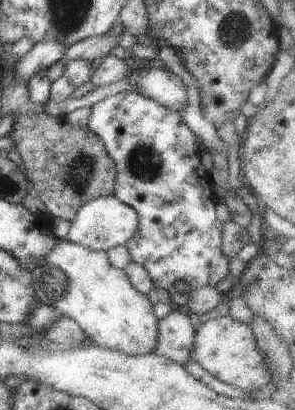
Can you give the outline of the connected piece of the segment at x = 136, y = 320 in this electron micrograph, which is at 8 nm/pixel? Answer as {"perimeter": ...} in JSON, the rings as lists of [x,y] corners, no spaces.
{"perimeter":[[[58,238],[49,254],[45,254],[39,260],[32,277],[38,300],[53,306],[62,315],[77,322],[83,334],[95,345],[128,355],[146,355],[155,352],[159,319],[153,314],[154,304],[149,301],[147,294],[133,287],[124,270],[111,266],[106,252],[89,250],[74,242]]]}

